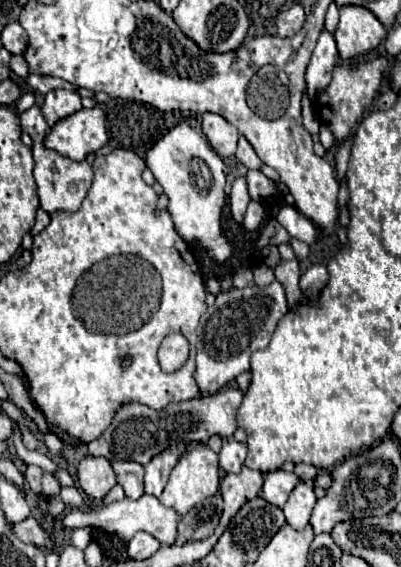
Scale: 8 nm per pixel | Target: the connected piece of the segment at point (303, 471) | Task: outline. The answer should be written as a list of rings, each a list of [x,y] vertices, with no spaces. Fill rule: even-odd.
[[[298,464],[298,466],[294,468],[294,474],[296,474],[302,482],[312,482],[312,480],[316,478],[316,474],[318,474],[318,468],[314,468],[314,466],[310,466],[310,464]]]

